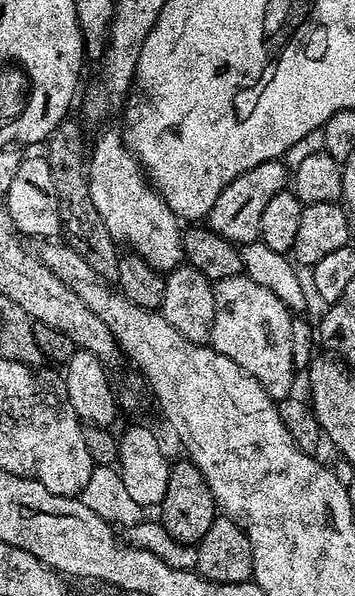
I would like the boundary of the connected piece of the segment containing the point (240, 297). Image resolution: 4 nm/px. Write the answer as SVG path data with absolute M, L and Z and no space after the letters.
M244 273L215 280L214 329L210 346L250 373L250 377L257 379L272 399L289 398L293 394L292 382L298 378L292 361L293 318L293 312L282 300Z

